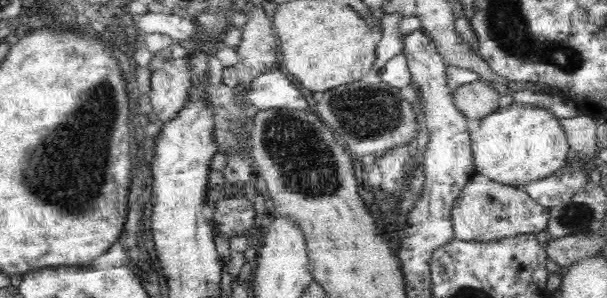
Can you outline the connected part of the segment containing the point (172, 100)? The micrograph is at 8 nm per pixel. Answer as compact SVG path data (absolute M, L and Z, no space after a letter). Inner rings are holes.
M191 54L178 59L169 59L164 61L160 67L156 67L150 75L150 91L147 93L152 104L152 115L162 124L176 119L178 111L186 105L188 101L188 90L192 84L192 73L190 73L188 62Z

